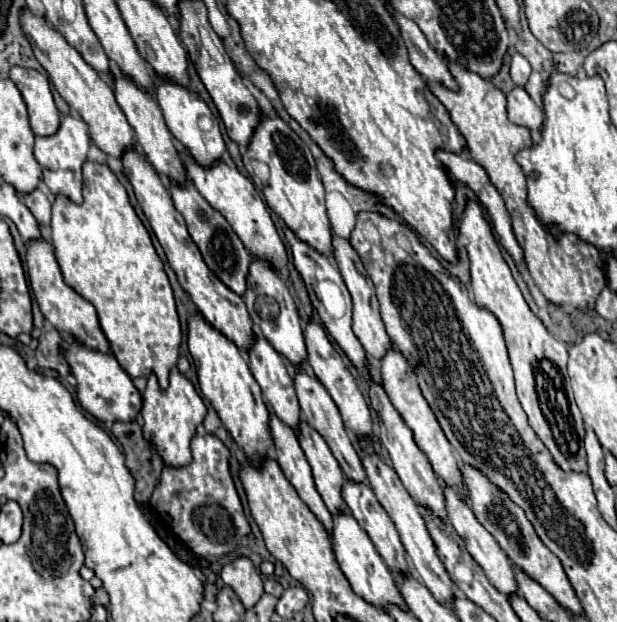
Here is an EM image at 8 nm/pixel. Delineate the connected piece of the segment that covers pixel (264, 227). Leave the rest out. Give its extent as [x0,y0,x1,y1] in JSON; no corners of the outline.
[181,150,287,270]

